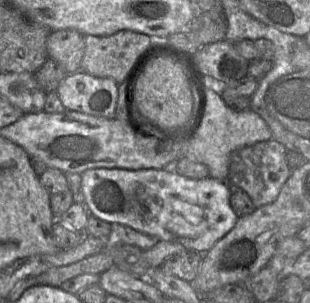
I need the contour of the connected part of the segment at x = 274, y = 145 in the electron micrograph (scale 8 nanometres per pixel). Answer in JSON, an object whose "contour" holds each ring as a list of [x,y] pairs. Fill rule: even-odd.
{"contour":[[[273,138],[233,151],[227,182],[244,190],[256,208],[274,202],[292,172],[287,164],[286,152],[286,147]]]}

